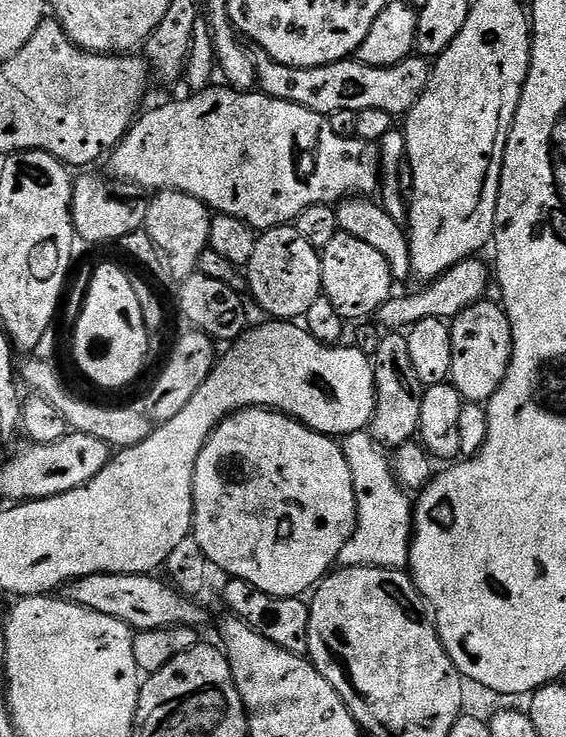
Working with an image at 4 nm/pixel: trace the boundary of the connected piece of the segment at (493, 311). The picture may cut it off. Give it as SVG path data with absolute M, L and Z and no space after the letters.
M485 298L480 303L462 310L451 321L452 329L452 375L450 383L468 402L486 402L502 386L512 361L512 327L508 315L504 313L499 303L491 304L491 299Z

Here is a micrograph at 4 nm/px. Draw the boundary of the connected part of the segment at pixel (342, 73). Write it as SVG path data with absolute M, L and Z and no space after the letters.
M261 51L255 53L254 59L256 83L264 95L306 106L306 110L314 110L327 117L331 117L332 112L355 114L362 110L386 110L394 118L403 117L426 90L430 71L429 61L424 58L409 58L393 68L366 66L355 58L317 68L295 68L279 64Z

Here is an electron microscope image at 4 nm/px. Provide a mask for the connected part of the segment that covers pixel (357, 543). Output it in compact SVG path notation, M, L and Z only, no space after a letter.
M371 431L355 432L343 437L342 447L346 454L346 464L350 466L354 478L356 529L346 546L342 546L339 567L405 571L412 545L413 497L408 497L411 495L397 480L389 453Z

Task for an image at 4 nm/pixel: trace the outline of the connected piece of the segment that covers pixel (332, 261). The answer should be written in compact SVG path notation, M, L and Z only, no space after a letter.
M342 231L320 252L320 273L323 295L348 322L375 317L376 311L394 295L394 281L386 258L374 246Z

